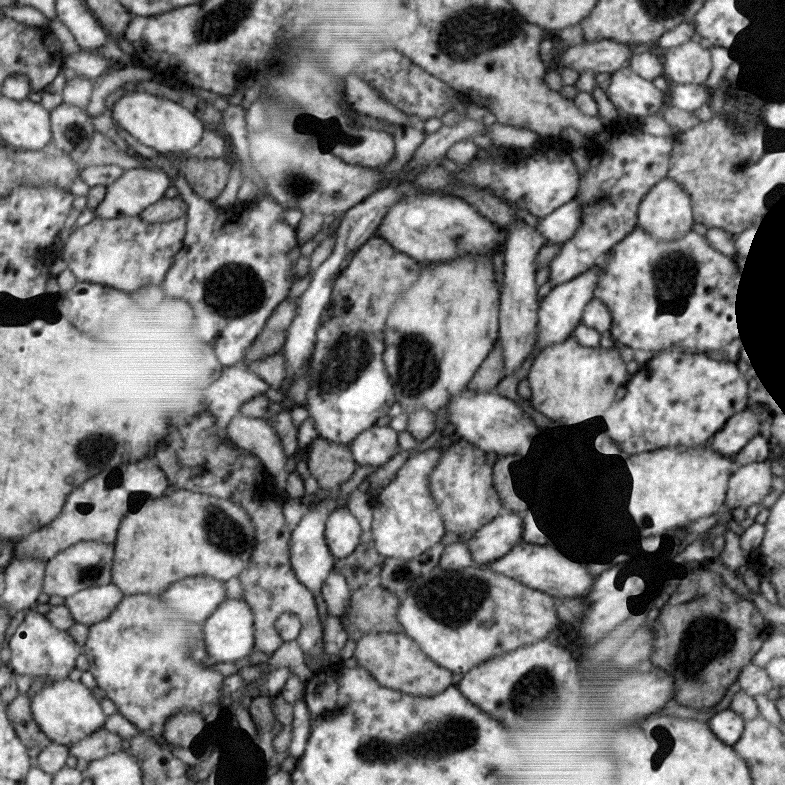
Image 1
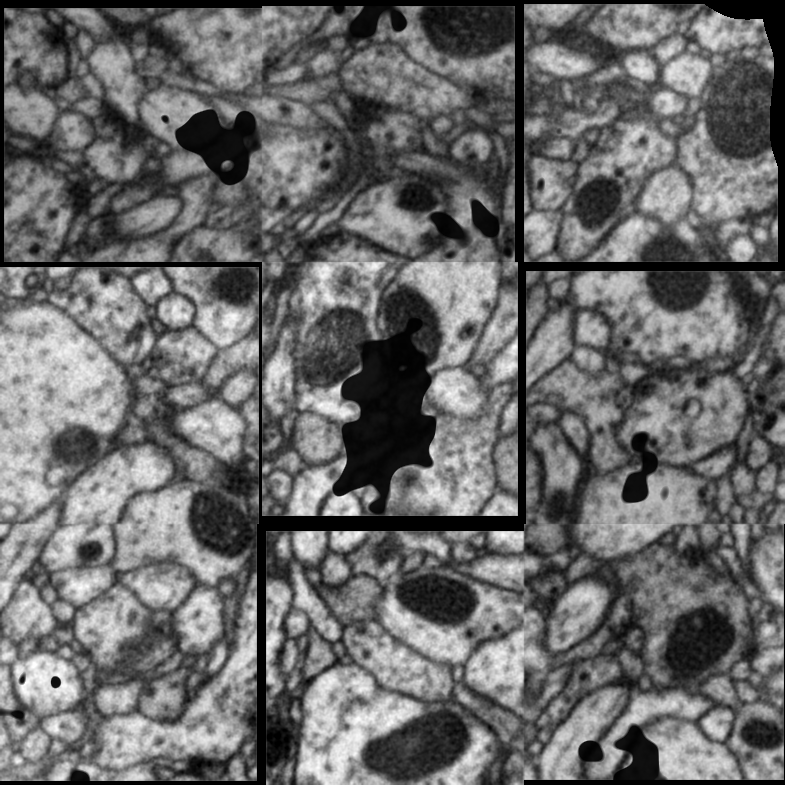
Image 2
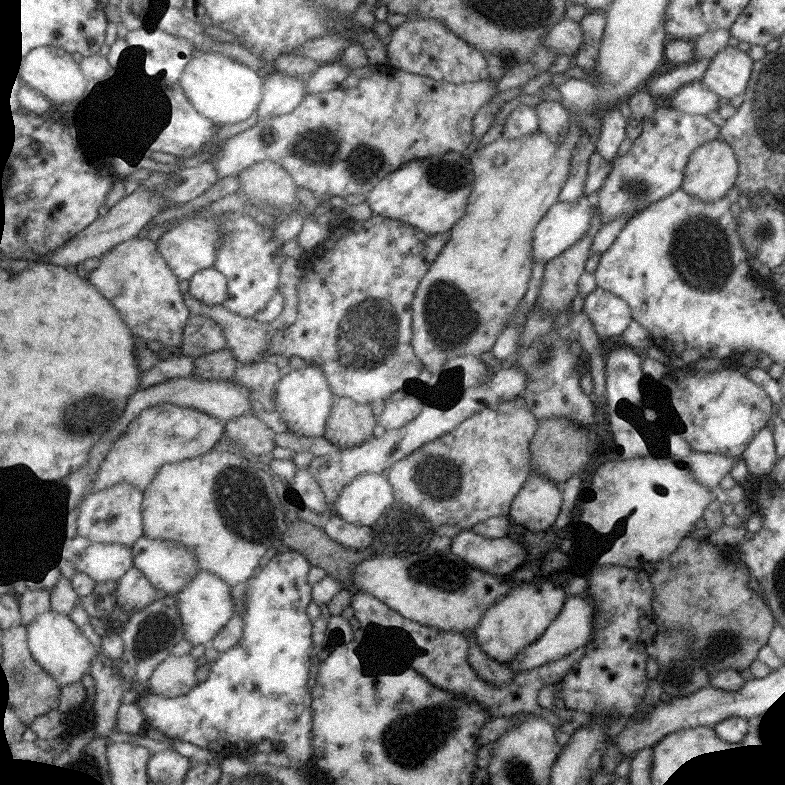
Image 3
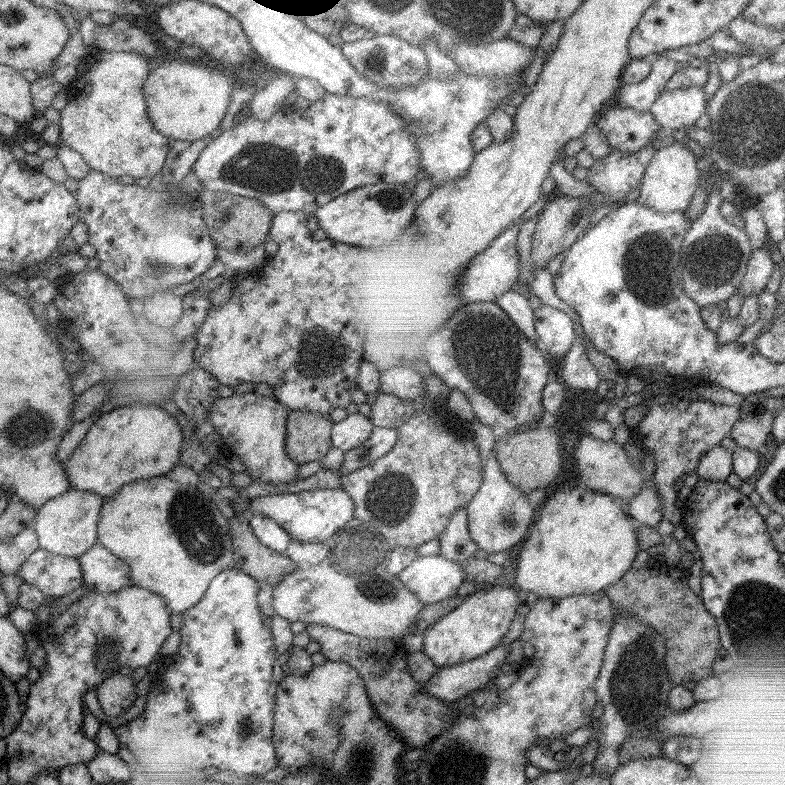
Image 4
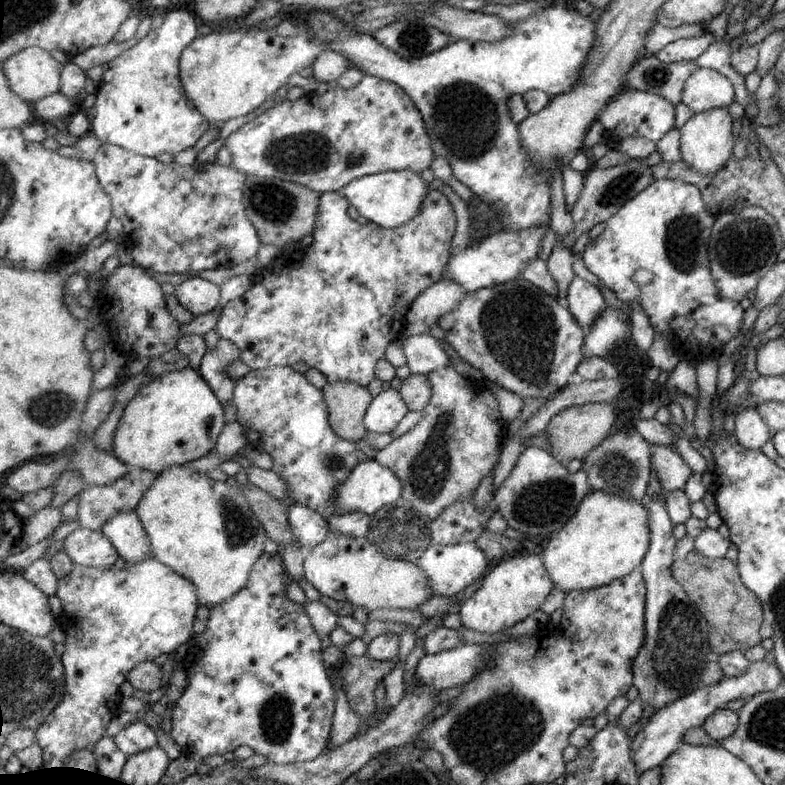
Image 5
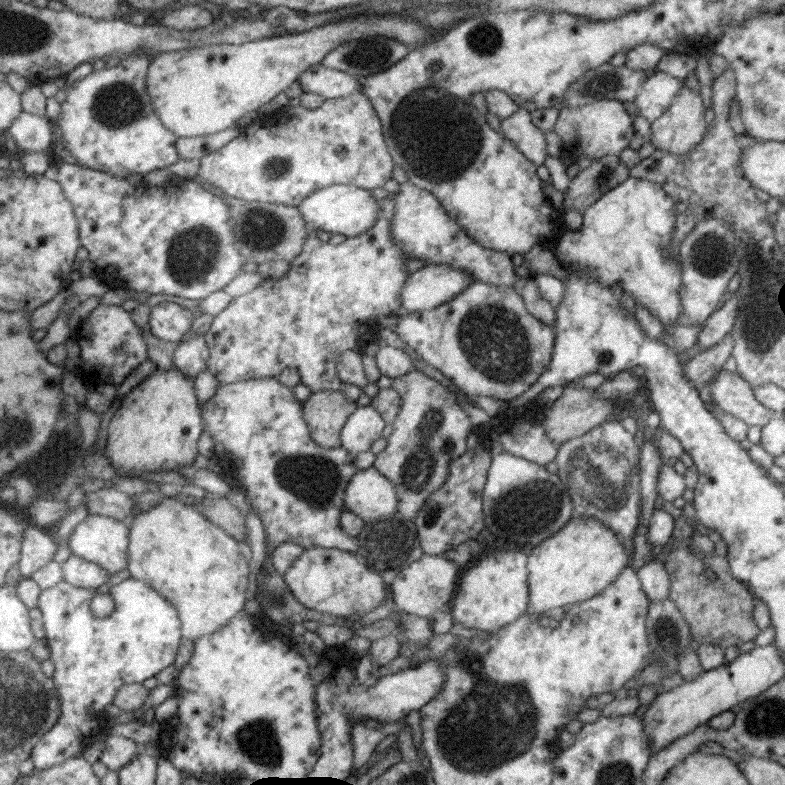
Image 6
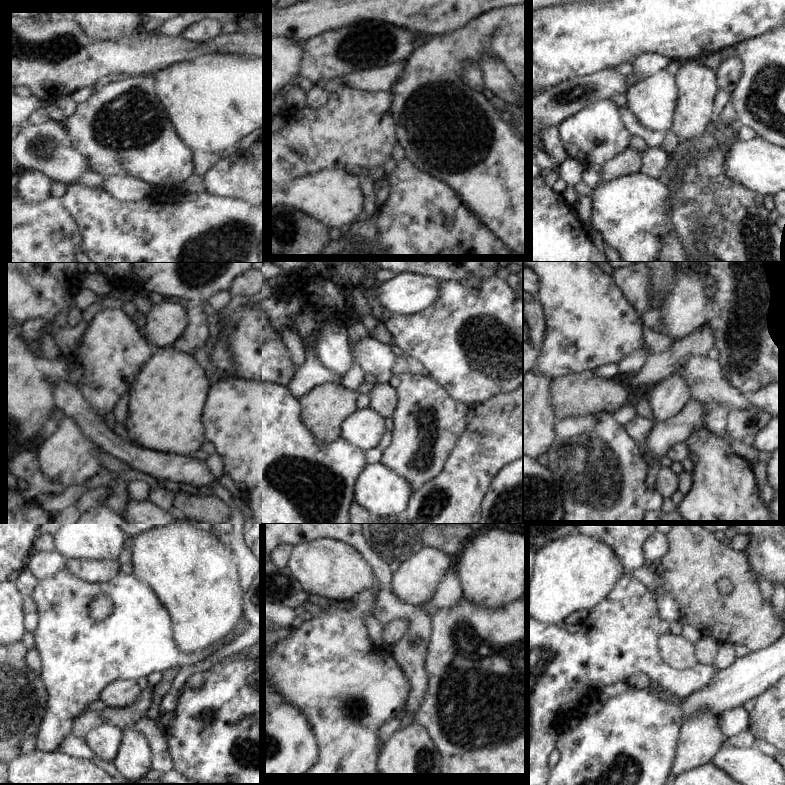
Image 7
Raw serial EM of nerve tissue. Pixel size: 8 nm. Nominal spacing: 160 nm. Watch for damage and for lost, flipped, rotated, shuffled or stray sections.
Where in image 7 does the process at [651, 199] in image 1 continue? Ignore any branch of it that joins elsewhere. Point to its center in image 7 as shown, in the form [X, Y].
[695, 84]

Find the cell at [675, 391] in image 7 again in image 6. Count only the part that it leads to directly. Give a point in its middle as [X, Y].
[705, 365]

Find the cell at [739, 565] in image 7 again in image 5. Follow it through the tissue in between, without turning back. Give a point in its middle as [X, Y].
[733, 614]

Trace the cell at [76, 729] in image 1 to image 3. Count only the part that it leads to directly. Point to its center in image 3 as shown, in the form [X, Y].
[59, 645]

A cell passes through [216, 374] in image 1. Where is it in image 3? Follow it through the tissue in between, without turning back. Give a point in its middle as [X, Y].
[202, 336]

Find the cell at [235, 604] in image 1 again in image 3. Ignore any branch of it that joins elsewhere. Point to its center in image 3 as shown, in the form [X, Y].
[206, 607]

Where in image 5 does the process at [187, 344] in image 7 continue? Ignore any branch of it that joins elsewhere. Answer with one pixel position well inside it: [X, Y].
[214, 369]

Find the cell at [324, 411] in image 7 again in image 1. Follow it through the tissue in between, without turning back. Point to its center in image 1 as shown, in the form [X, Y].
[332, 464]

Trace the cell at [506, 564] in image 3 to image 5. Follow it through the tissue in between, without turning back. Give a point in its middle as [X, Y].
[450, 569]

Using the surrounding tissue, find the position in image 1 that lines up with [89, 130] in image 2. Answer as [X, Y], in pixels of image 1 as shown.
[78, 135]

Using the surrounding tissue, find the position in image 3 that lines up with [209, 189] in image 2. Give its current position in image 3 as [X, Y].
[241, 161]

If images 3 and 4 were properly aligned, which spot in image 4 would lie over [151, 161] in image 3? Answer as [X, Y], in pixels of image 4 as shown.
[109, 180]

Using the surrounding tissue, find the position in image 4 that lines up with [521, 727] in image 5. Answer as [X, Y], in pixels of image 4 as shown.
[483, 747]

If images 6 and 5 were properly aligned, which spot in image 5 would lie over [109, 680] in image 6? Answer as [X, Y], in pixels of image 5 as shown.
[119, 657]

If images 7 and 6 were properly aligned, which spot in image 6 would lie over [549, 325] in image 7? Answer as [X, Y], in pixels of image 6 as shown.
[557, 329]

